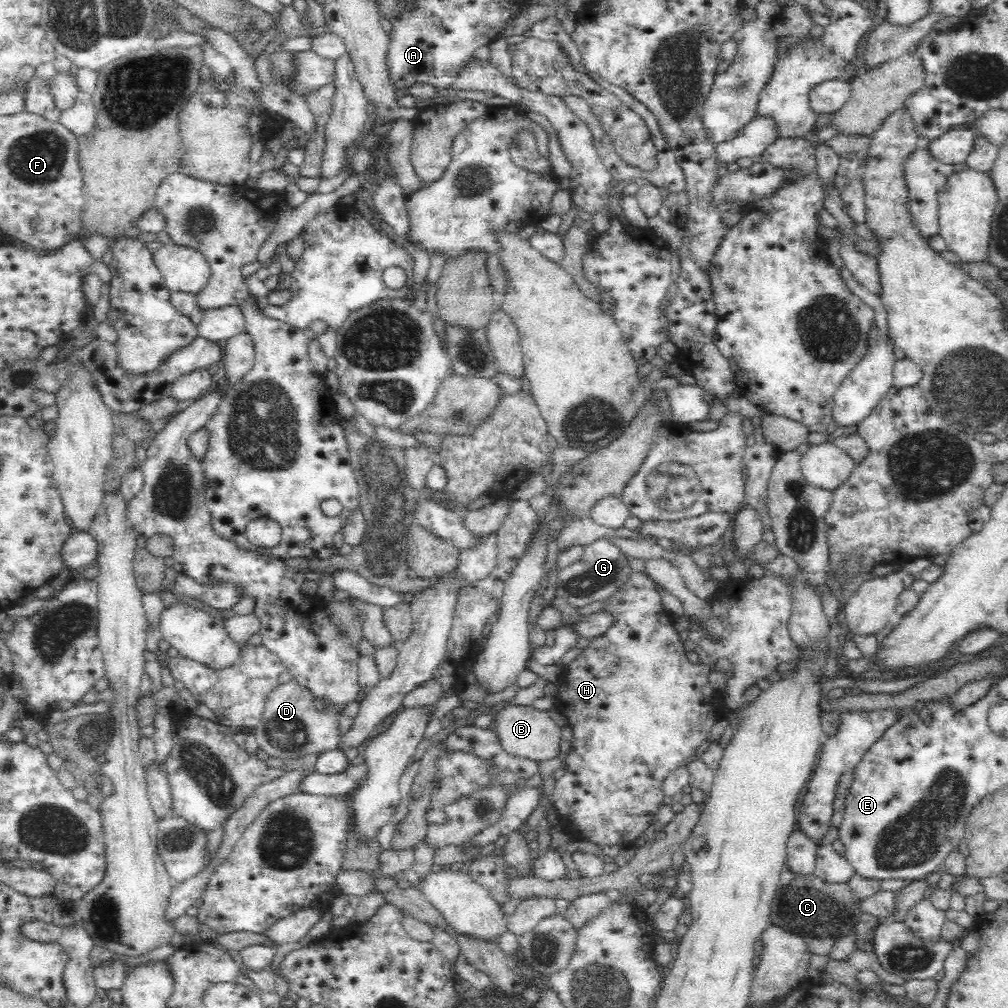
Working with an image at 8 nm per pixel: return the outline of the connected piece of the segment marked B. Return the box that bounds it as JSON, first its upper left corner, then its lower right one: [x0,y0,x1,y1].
[494,705,560,760]

